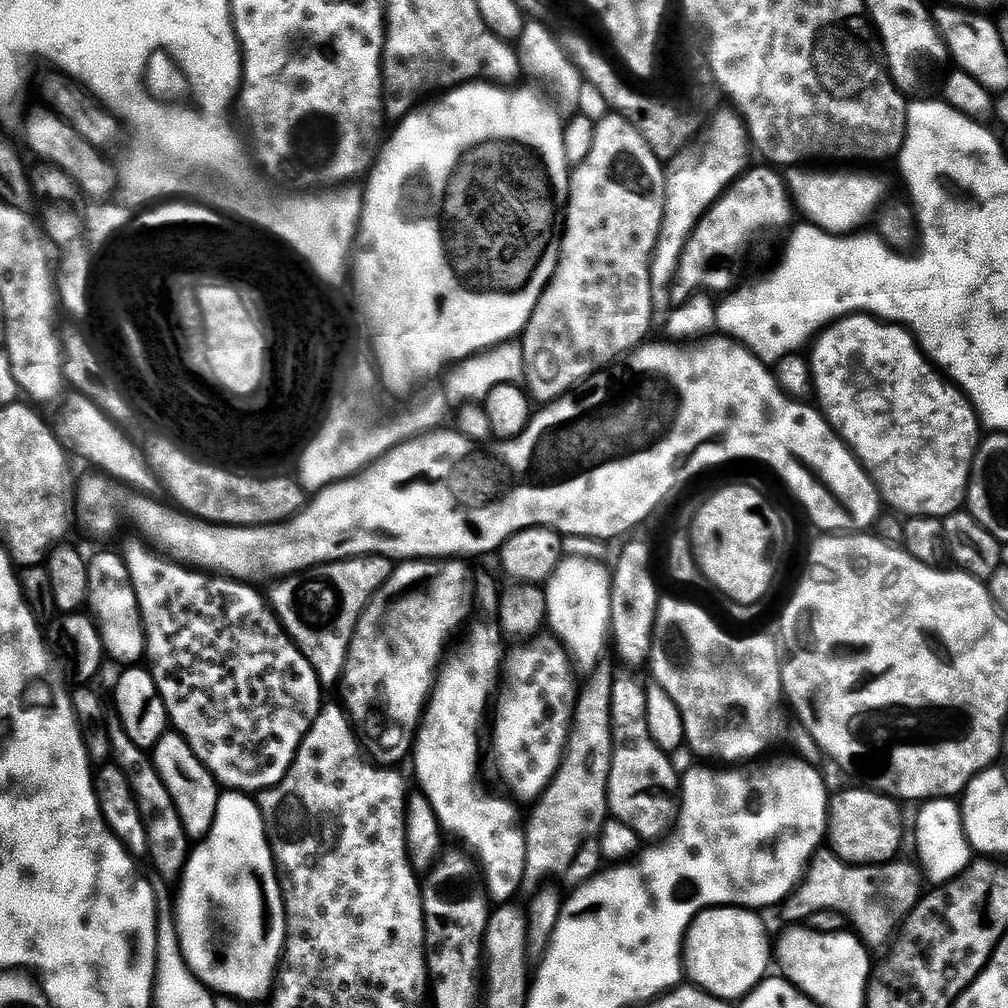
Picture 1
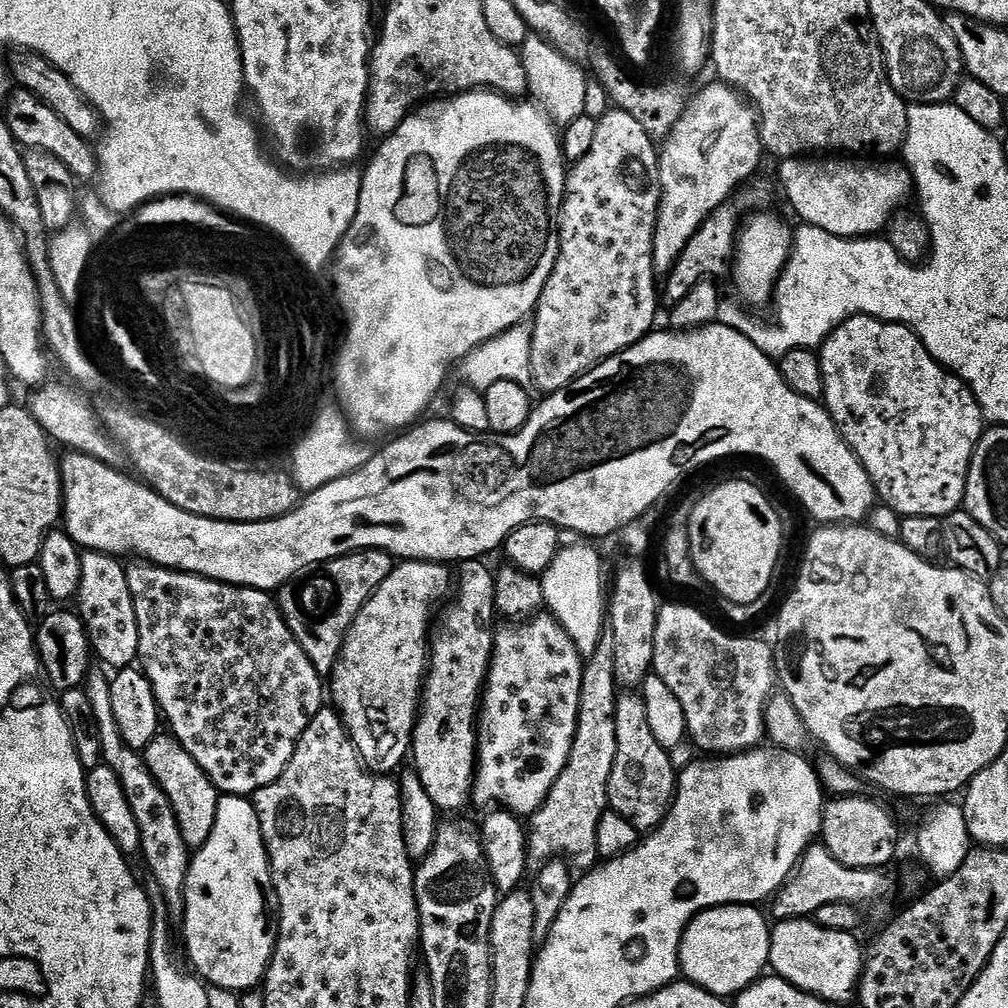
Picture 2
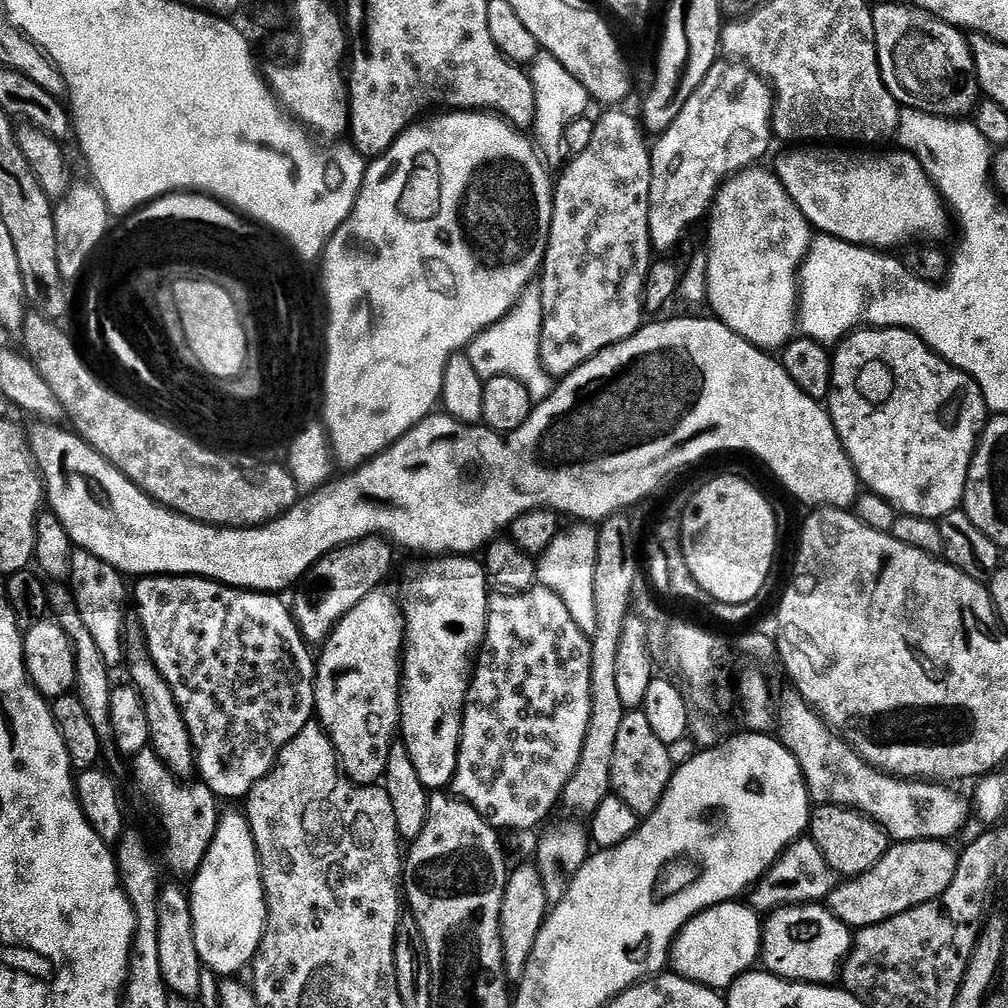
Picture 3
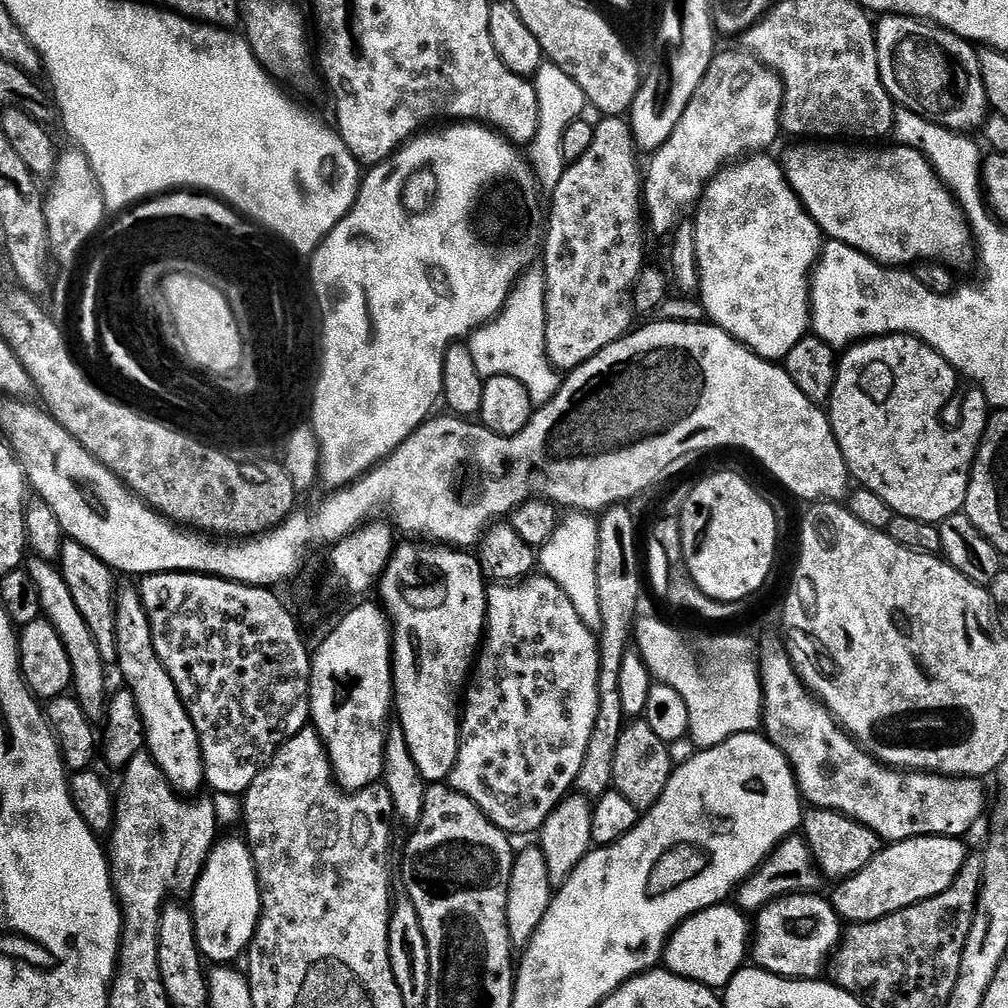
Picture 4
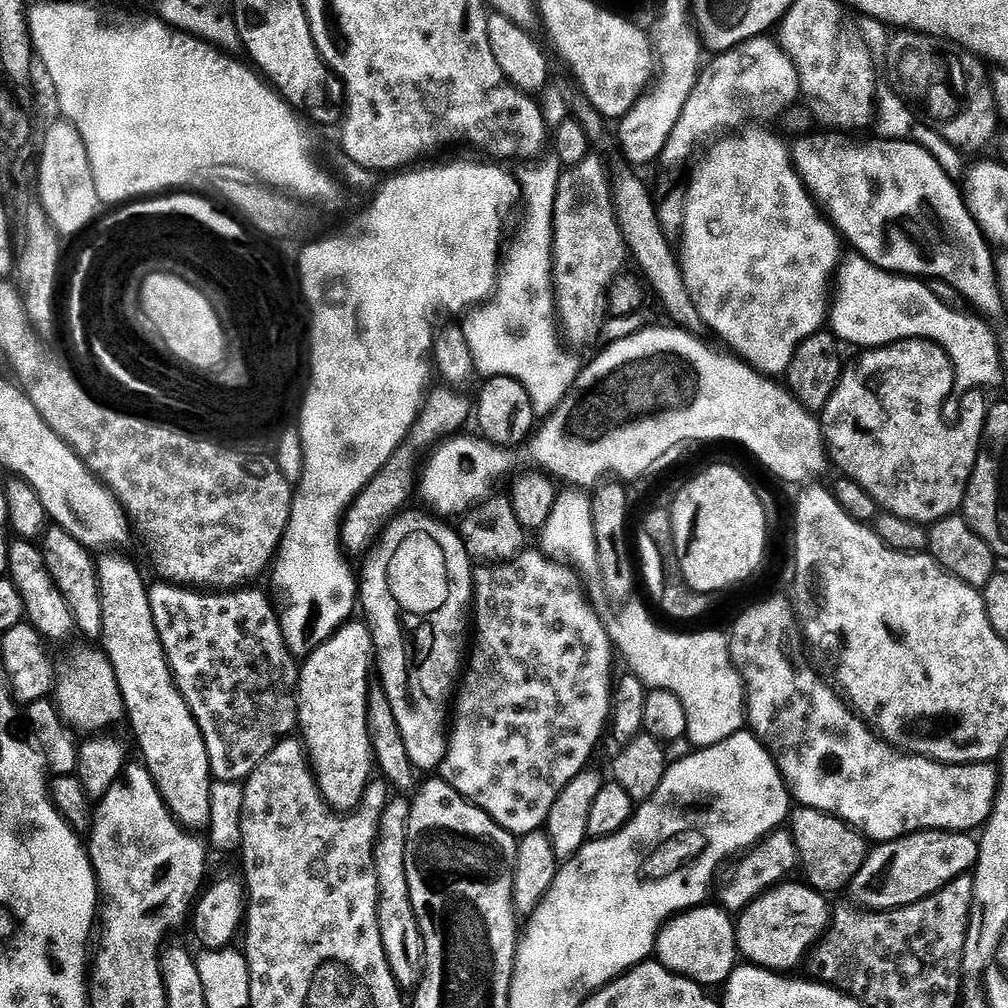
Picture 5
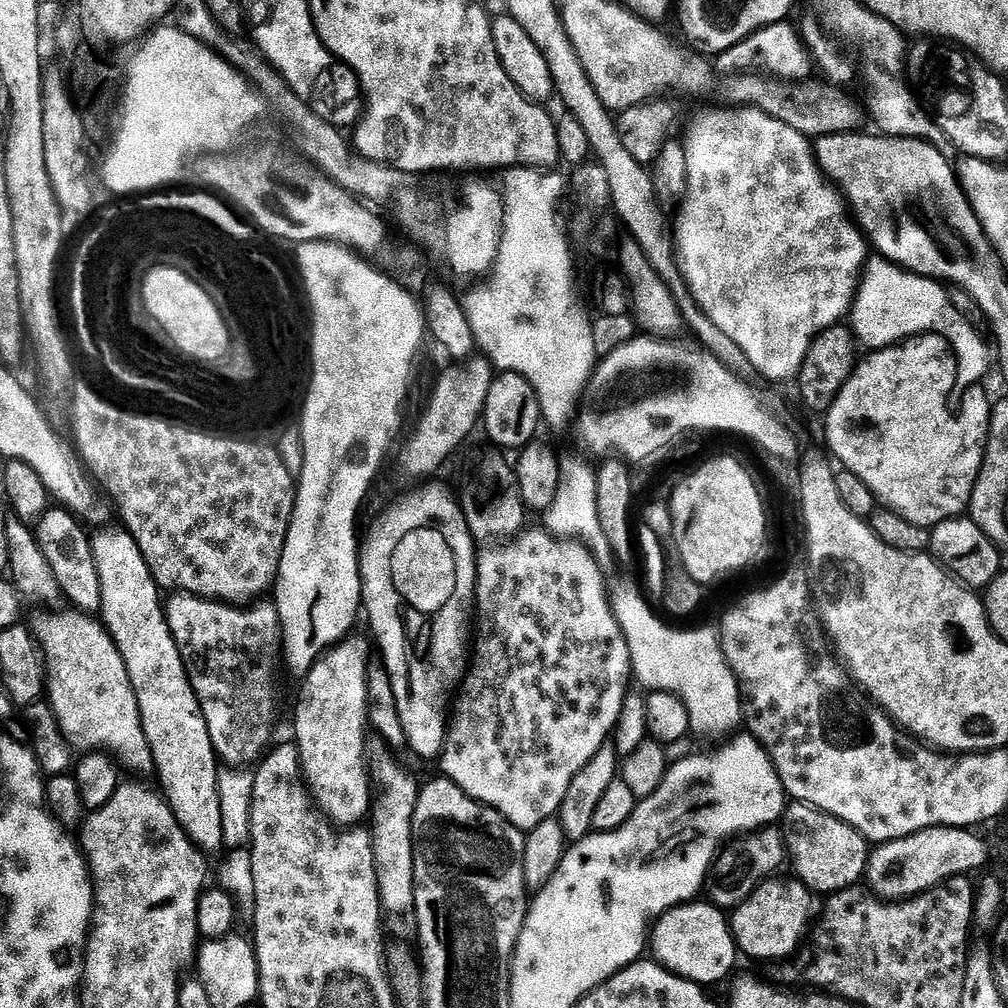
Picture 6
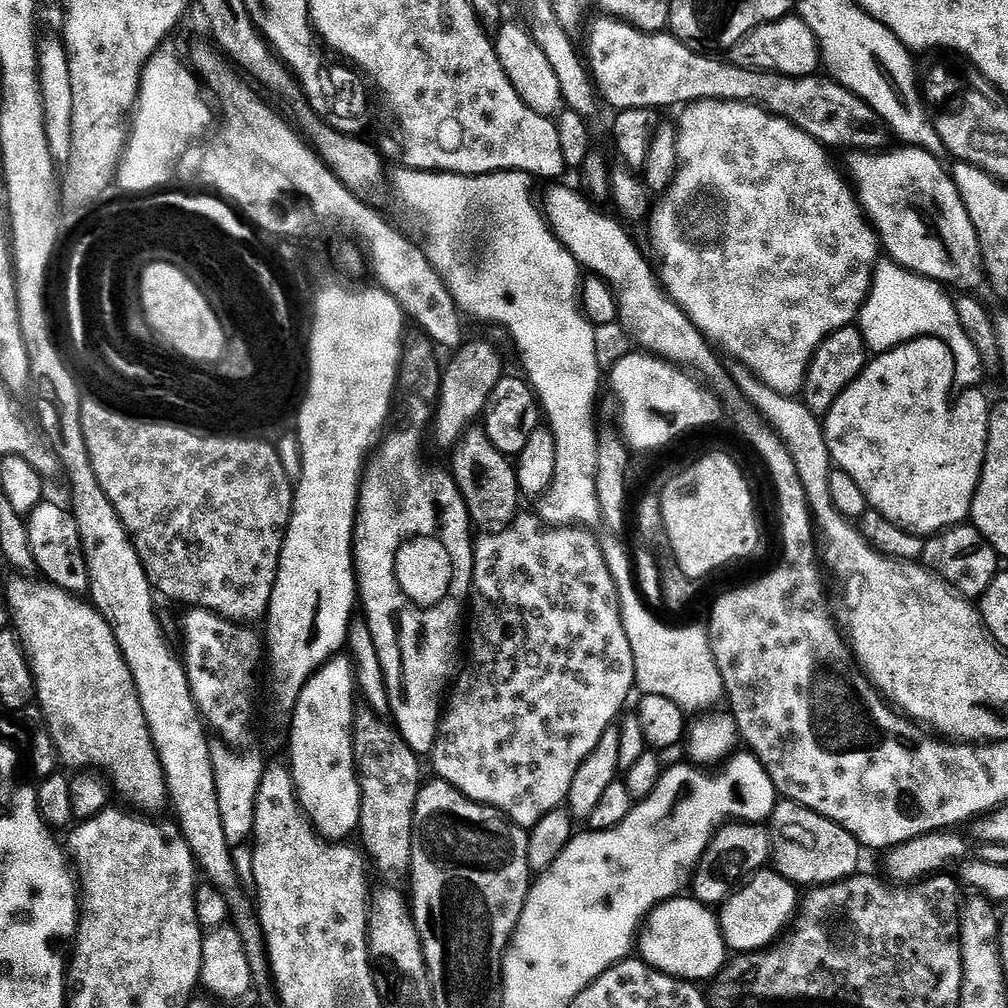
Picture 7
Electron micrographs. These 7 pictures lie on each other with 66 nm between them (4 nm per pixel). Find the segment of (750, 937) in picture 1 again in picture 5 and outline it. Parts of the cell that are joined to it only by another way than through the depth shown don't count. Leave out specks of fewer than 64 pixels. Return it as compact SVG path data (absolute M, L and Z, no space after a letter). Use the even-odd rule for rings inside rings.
M701 906L673 916L660 930L660 937L656 939L655 955L659 963L668 967L671 972L685 976L687 980L701 986L720 986L738 967L736 926L733 917L723 907L708 907Z

